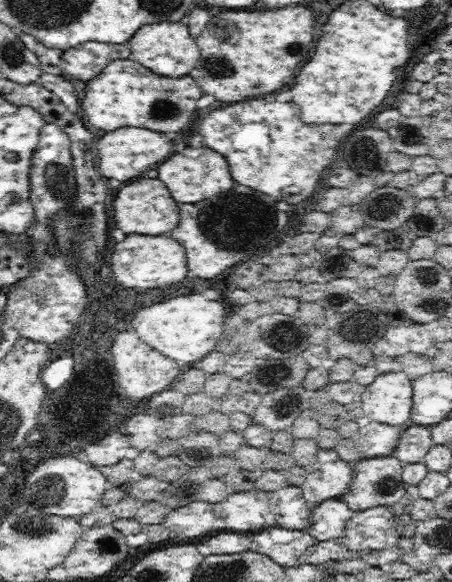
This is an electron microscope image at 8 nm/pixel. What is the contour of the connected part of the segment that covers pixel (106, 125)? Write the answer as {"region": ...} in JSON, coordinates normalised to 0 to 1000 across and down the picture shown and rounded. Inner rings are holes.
{"region":[[[250,103],[241,107],[241,113],[232,113],[228,124],[206,134],[201,141],[190,141],[188,167],[177,172],[186,194],[181,201],[188,210],[228,220],[237,227],[259,223],[268,216],[312,216],[312,220],[330,220],[330,223],[347,223],[347,227],[396,227],[400,220],[409,220],[423,210],[423,199],[431,192],[431,175],[445,168],[445,151],[436,148],[436,141],[420,129],[407,132],[369,132],[352,131],[334,119],[312,113],[308,107],[294,103]]]}

